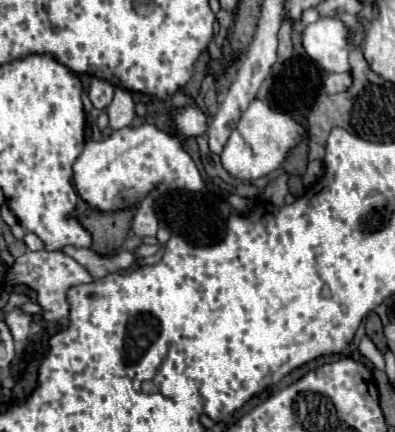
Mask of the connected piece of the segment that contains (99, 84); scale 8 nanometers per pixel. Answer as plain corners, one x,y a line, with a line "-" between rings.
92,78
88,96
90,96
90,100
92,100
94,108
102,110
102,108
106,108
106,106
112,102
112,98
114,98
114,86
112,86
110,82
106,82
106,80

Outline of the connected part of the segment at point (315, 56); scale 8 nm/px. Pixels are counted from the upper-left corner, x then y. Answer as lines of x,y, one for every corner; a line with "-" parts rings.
320,18
302,30
304,52
326,72
348,72
348,30
336,18

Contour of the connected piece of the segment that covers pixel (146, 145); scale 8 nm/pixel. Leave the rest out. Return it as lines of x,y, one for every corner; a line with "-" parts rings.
186,106
174,114
176,136
158,130
152,124
142,124
138,128
126,126
112,132
102,142
86,142
84,152
74,162
74,182
82,200
100,210
120,210
138,206
132,222
132,230
138,238
156,236
158,218
154,214
152,190
184,188
184,190
204,190
206,182
194,164
194,160
182,150
182,138
200,136
206,132
206,116
198,106

